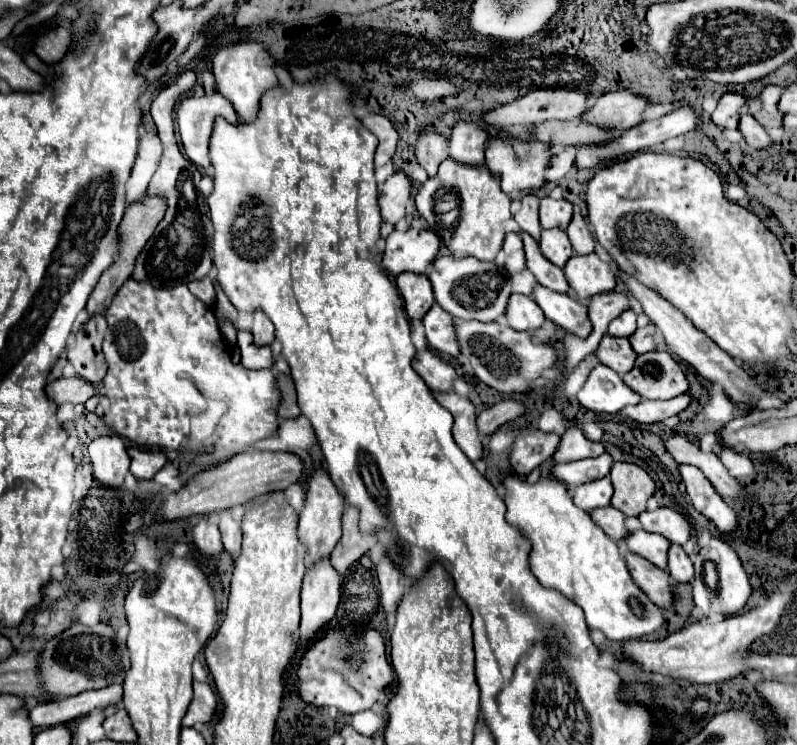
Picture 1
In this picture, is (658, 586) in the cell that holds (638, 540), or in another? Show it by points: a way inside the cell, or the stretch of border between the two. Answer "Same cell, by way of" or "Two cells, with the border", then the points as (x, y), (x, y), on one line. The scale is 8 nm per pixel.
Two cells, with the border (625, 550), (641, 555), (641, 557), (650, 561), (659, 569), (668, 570)

